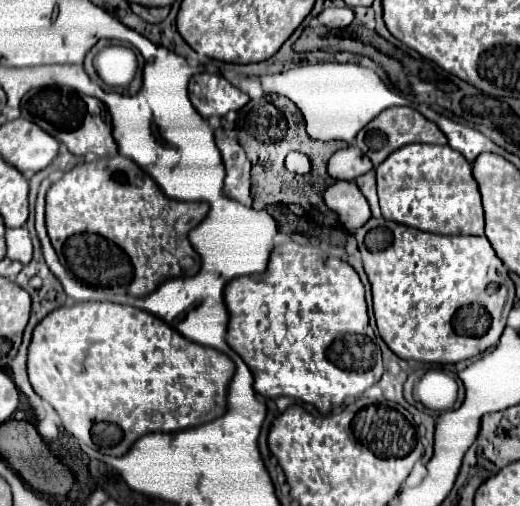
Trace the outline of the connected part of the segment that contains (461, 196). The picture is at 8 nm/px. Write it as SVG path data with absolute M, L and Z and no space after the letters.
M405 145L375 167L385 219L437 235L483 235L483 207L471 165L449 145Z

